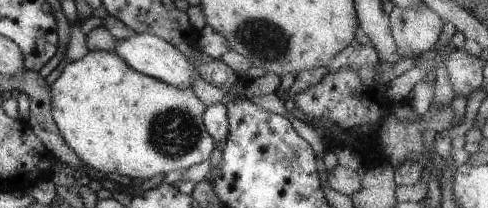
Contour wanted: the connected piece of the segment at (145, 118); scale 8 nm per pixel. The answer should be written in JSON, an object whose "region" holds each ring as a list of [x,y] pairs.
{"region":[[[88,51],[82,58],[70,62],[49,91],[51,115],[62,138],[84,164],[103,173],[112,172],[143,182],[156,174],[168,174],[178,168],[200,164],[208,160],[216,148],[202,120],[207,106],[190,87],[173,87],[142,74],[114,51]]]}

